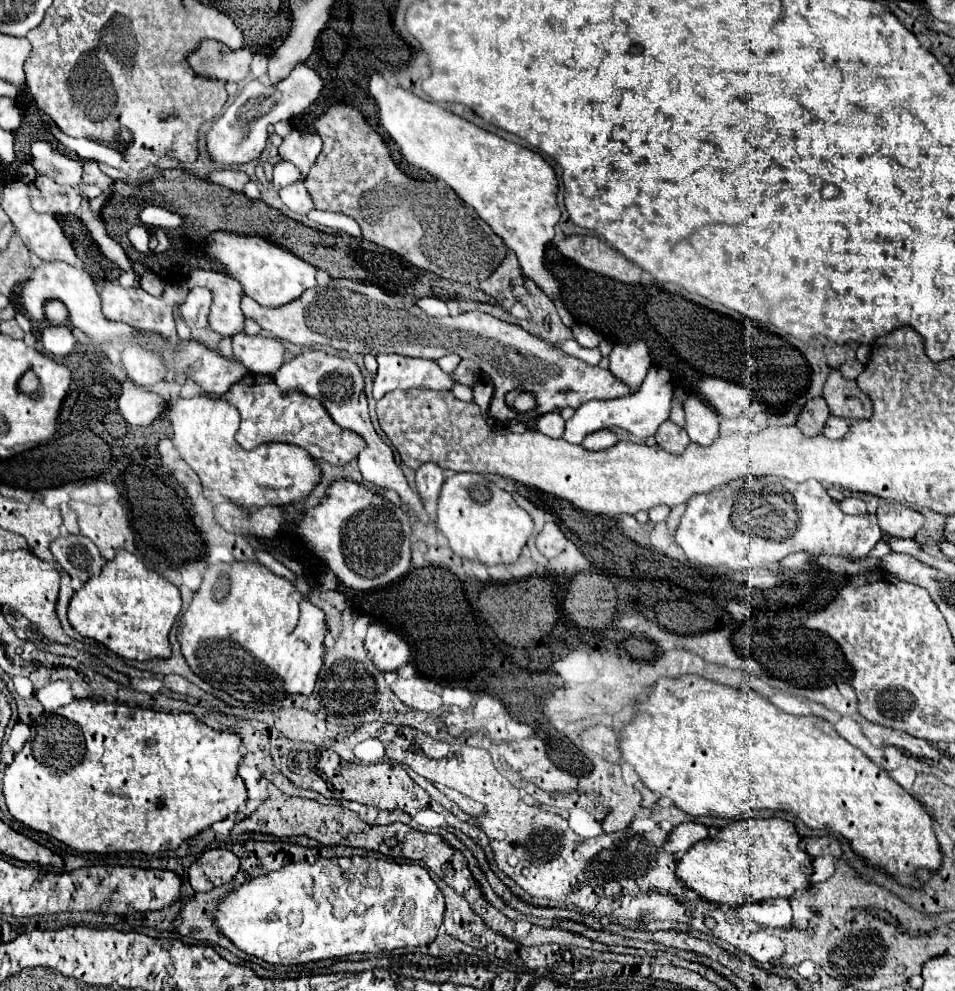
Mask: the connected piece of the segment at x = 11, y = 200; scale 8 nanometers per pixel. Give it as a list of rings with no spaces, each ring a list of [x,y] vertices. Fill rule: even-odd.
[[[21,182],[7,184],[7,186],[3,188],[1,206],[3,206],[3,210],[7,212],[7,216],[11,218],[11,222],[15,224],[17,234],[21,236],[23,244],[25,244],[33,254],[37,254],[41,260],[67,262],[67,264],[71,264],[71,266],[77,264],[77,254],[75,254],[71,242],[67,240],[67,236],[63,234],[59,222],[55,220],[51,214],[37,214],[37,212],[31,208],[29,198],[27,198],[27,188],[25,188],[25,184],[21,184]]]

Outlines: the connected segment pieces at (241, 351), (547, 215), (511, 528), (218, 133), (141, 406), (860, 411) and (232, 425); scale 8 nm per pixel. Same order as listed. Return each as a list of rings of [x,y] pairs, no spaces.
[[[233,336],[233,356],[257,374],[275,374],[283,364],[283,352],[283,344],[269,336]]]
[[[377,72],[369,76],[369,92],[379,106],[381,126],[399,144],[405,160],[445,180],[473,206],[493,232],[503,238],[505,246],[517,254],[523,274],[553,300],[563,318],[567,310],[563,304],[563,284],[543,264],[545,244],[553,240],[555,224],[561,218],[555,202],[557,178],[553,168],[529,148],[507,142],[401,86],[393,86]]]
[[[451,474],[441,488],[437,528],[449,540],[451,550],[461,558],[479,560],[487,566],[513,564],[533,534],[533,526],[533,518],[515,502],[515,498],[481,474]]]
[[[297,64],[293,72],[277,86],[263,86],[259,80],[251,80],[237,96],[237,100],[219,116],[207,132],[207,150],[219,164],[245,164],[257,160],[267,144],[267,126],[279,120],[289,120],[305,112],[317,98],[323,82],[315,70],[305,64]]]
[[[129,382],[123,384],[123,392],[117,402],[121,416],[135,426],[149,426],[165,410],[165,400],[159,394],[133,388]]]
[[[833,370],[823,386],[823,398],[829,404],[833,416],[841,418],[869,418],[873,414],[873,406],[869,396],[865,396],[855,380],[843,378],[837,370]]]
[[[195,396],[189,400],[173,398],[169,400],[169,418],[173,424],[172,441],[176,449],[172,455],[162,457],[162,463],[172,466],[177,458],[183,458],[189,464],[189,468],[199,476],[205,488],[217,490],[221,496],[231,498],[235,504],[243,508],[251,508],[251,506],[261,508],[267,504],[275,504],[275,506],[293,504],[295,500],[305,498],[313,490],[313,486],[319,482],[321,470],[317,462],[299,446],[271,442],[271,444],[261,444],[255,450],[243,450],[235,440],[235,434],[239,428],[239,412],[231,404],[225,404],[221,400],[211,400],[205,396]]]

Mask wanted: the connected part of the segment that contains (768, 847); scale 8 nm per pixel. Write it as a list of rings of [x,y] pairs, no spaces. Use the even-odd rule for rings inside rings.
[[[759,818],[759,820],[739,820],[721,828],[715,838],[705,838],[697,842],[679,862],[677,876],[695,890],[701,898],[713,904],[743,906],[749,902],[761,902],[769,898],[791,898],[797,890],[809,888],[809,876],[813,874],[813,858],[799,848],[799,834],[795,826],[783,818]]]

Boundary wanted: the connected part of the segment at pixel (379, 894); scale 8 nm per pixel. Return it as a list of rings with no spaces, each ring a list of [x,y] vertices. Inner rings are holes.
[[[353,856],[353,858],[319,858],[315,862],[301,862],[301,864],[287,864],[285,868],[279,868],[275,872],[269,872],[265,876],[259,876],[247,884],[243,884],[241,888],[237,888],[235,892],[227,894],[215,912],[215,920],[219,930],[233,940],[233,944],[247,952],[253,954],[257,958],[263,958],[265,962],[271,964],[305,964],[305,962],[313,962],[313,960],[325,960],[325,958],[343,958],[349,954],[357,954],[357,952],[375,952],[375,950],[395,950],[395,948],[405,948],[405,946],[427,946],[435,940],[441,924],[445,918],[445,898],[441,896],[441,890],[437,888],[437,884],[431,880],[429,872],[419,866],[419,864],[409,864],[409,862],[391,862],[385,858],[371,858],[371,856]]]

